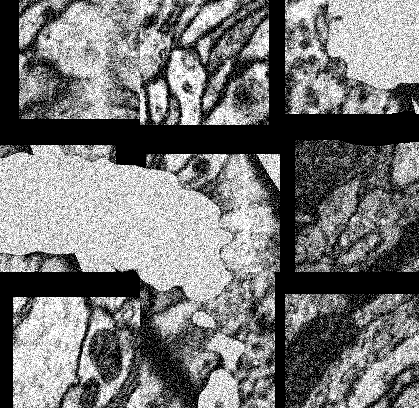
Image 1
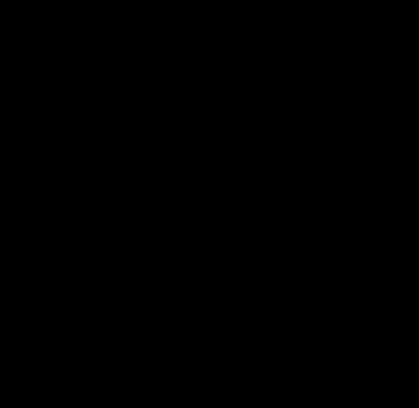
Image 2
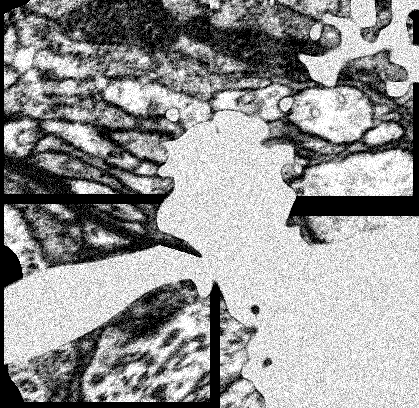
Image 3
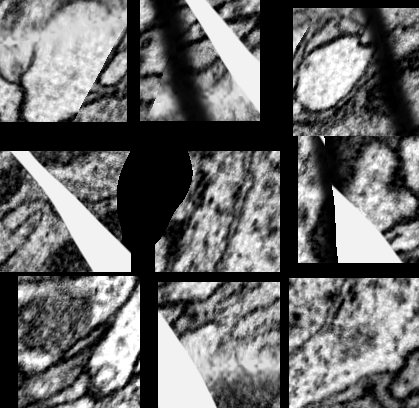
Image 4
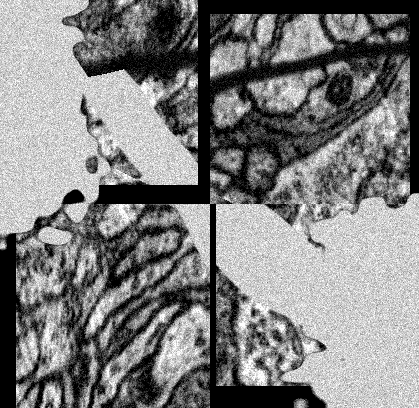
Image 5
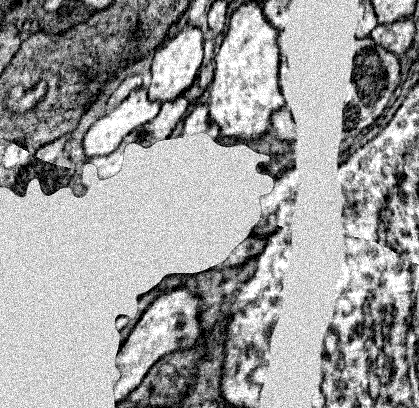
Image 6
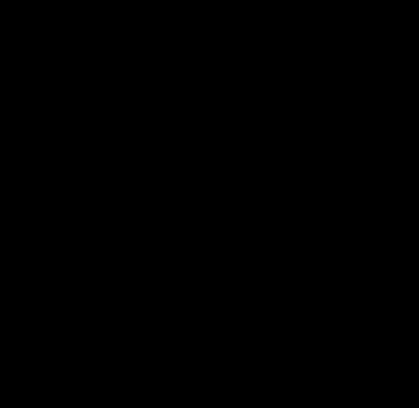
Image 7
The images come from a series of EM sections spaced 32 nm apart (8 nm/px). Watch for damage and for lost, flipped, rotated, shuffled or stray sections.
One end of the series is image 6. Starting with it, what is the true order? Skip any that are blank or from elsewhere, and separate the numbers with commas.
6, 5, 1, 3, 4

